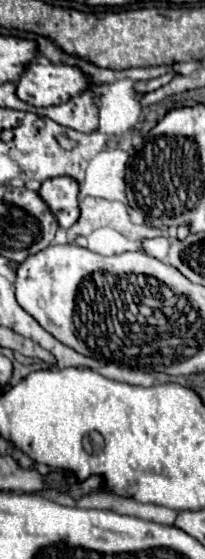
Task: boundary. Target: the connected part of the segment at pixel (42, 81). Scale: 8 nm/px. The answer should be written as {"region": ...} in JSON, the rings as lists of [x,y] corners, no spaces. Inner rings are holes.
{"region":[[[30,62],[16,82],[16,96],[32,106],[56,106],[88,88],[78,68]]]}

